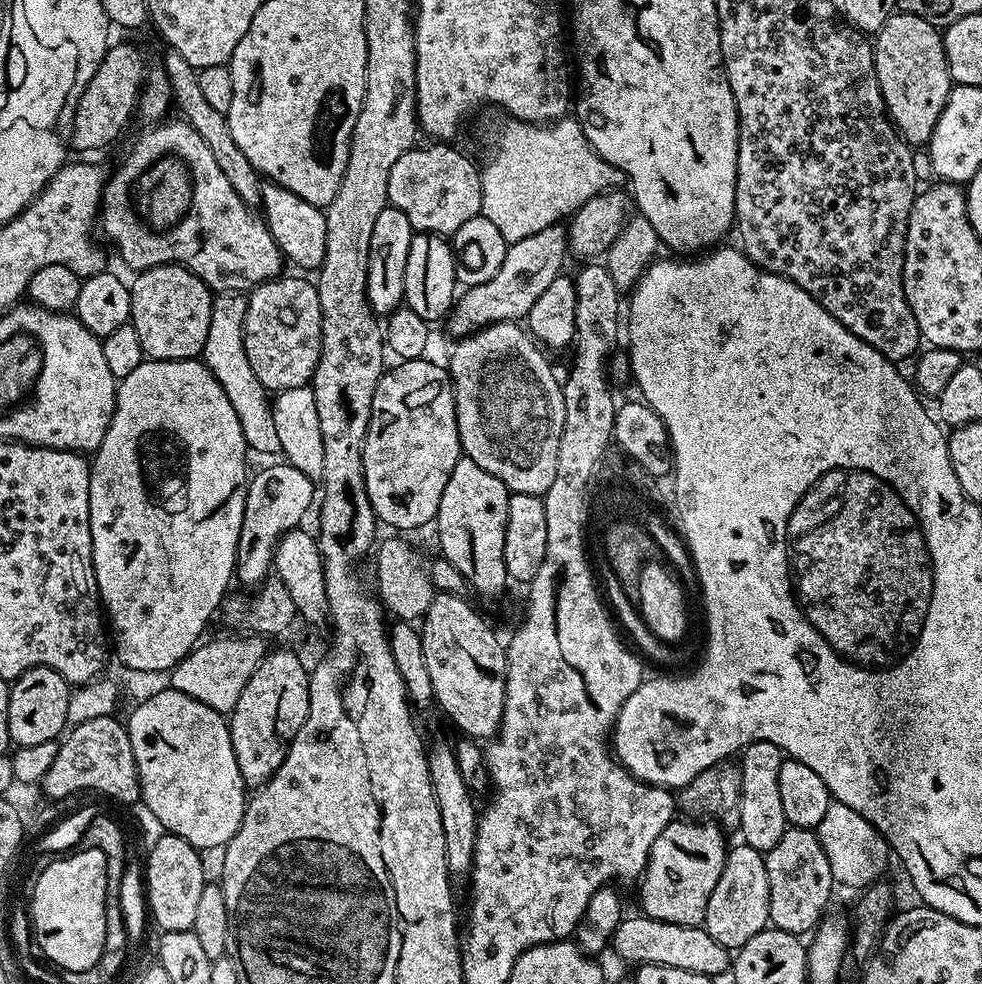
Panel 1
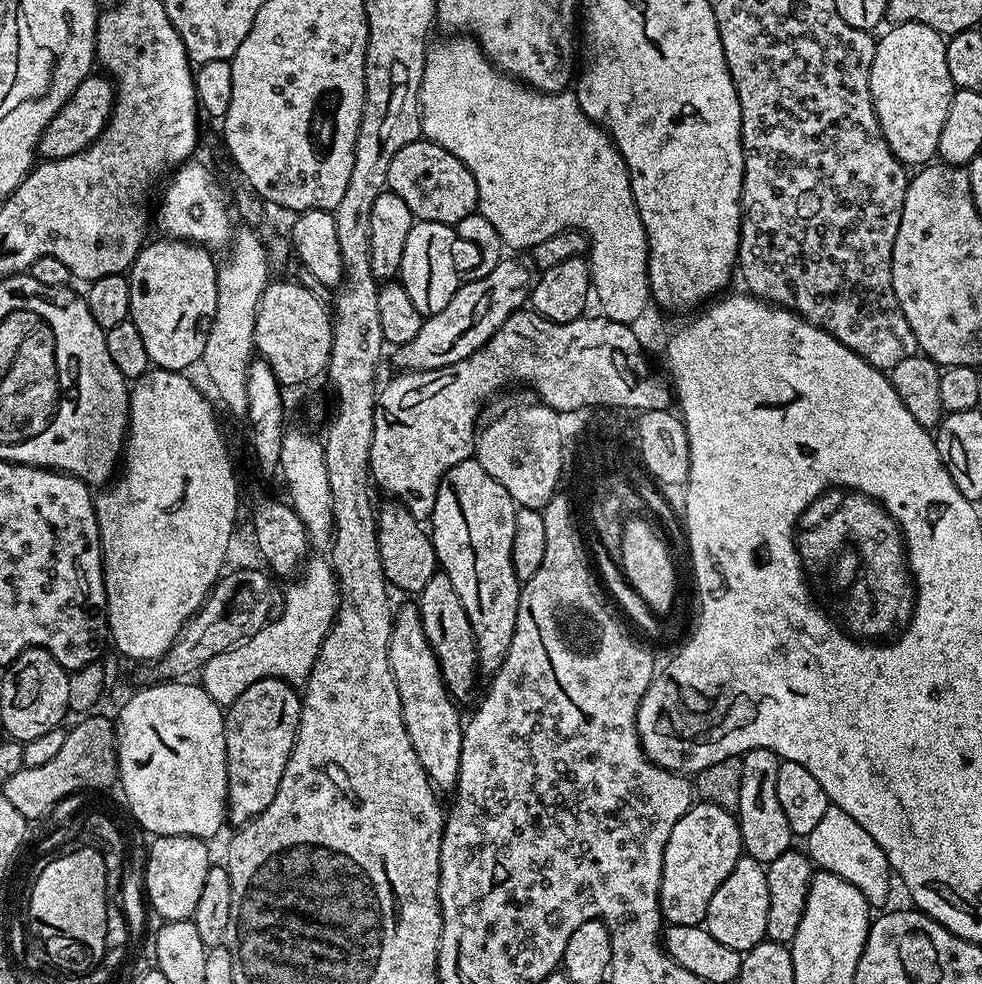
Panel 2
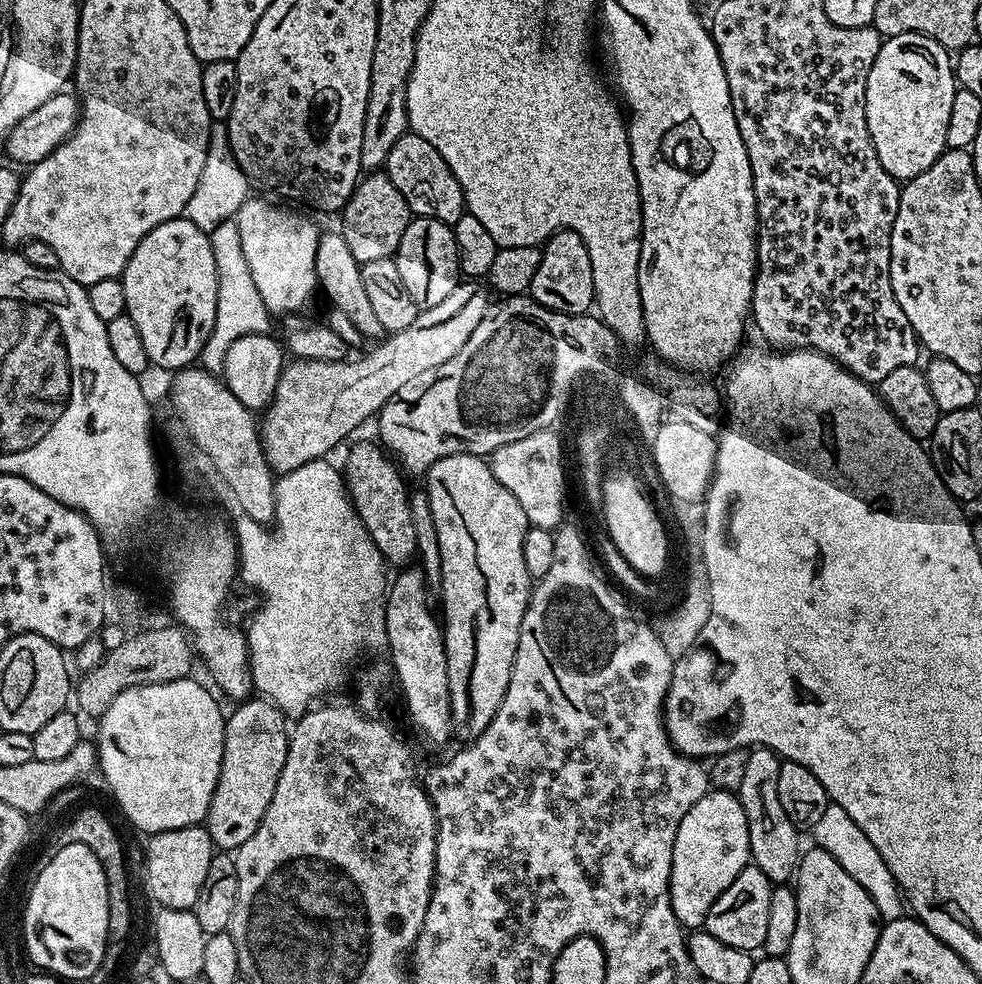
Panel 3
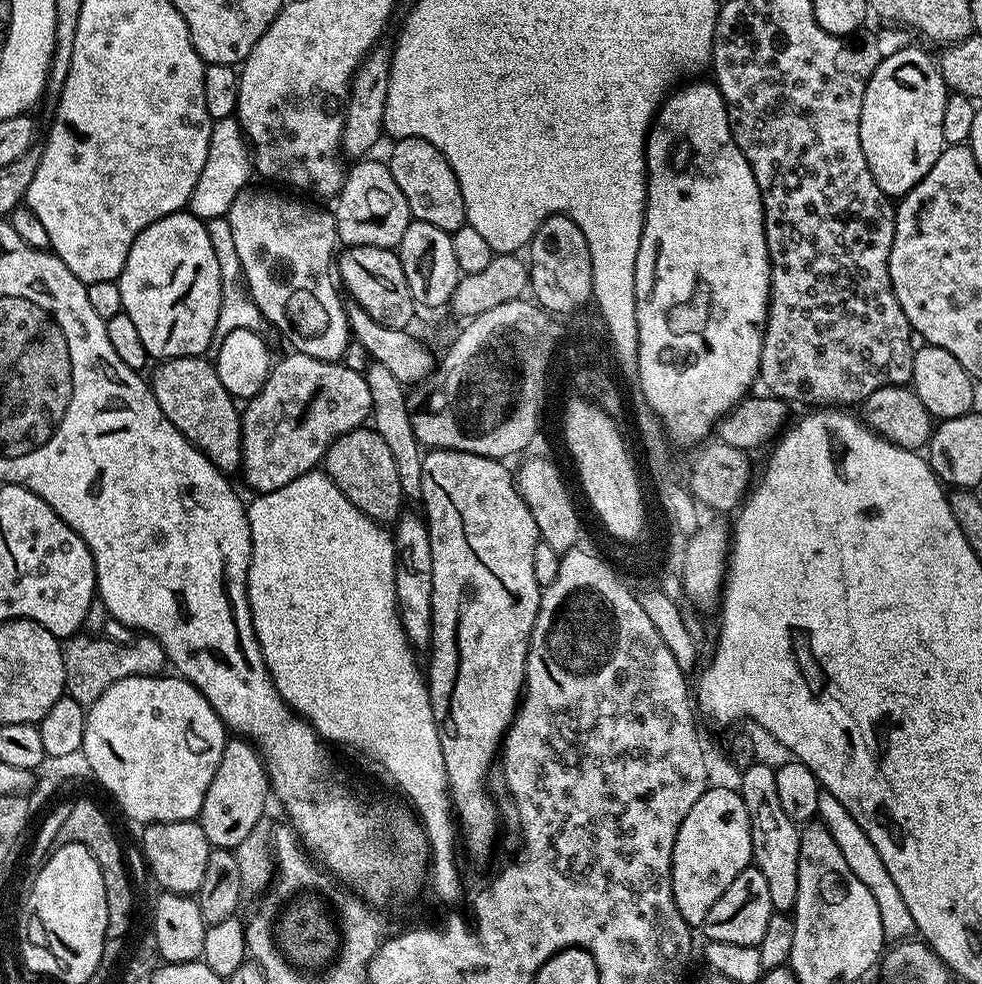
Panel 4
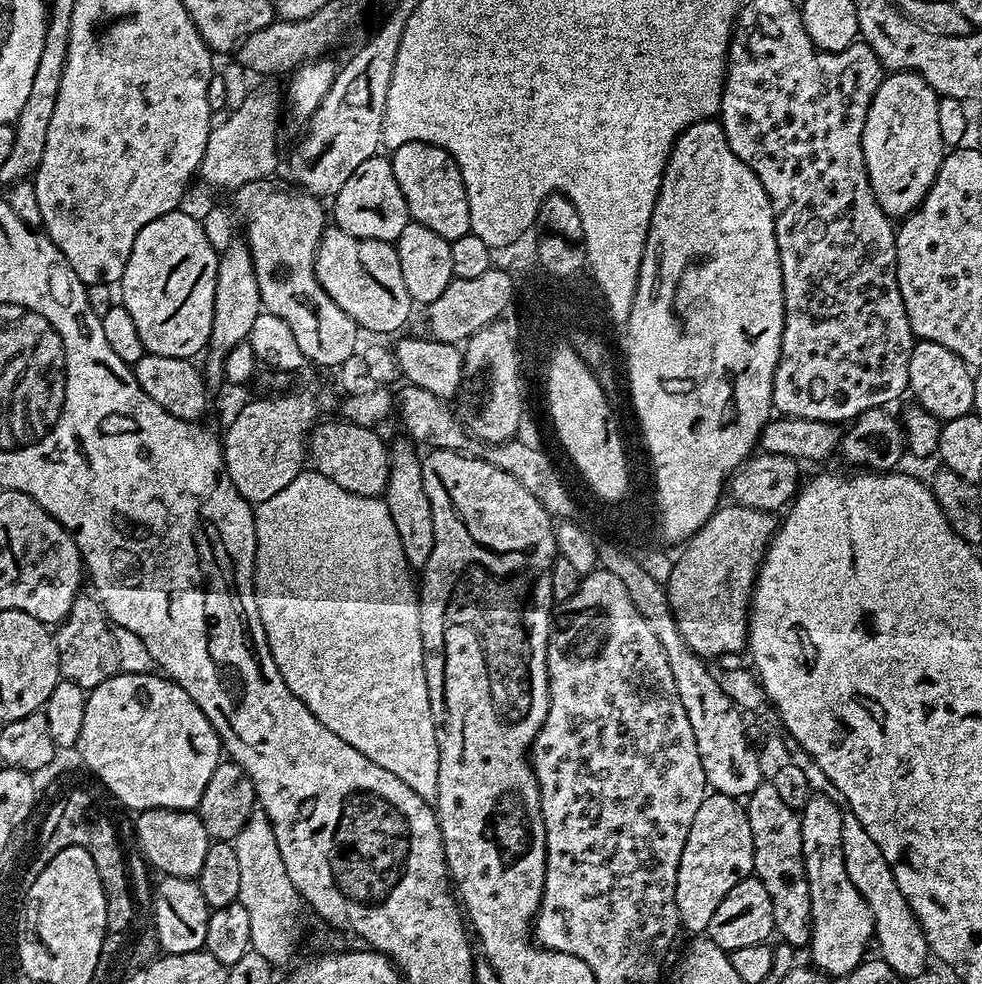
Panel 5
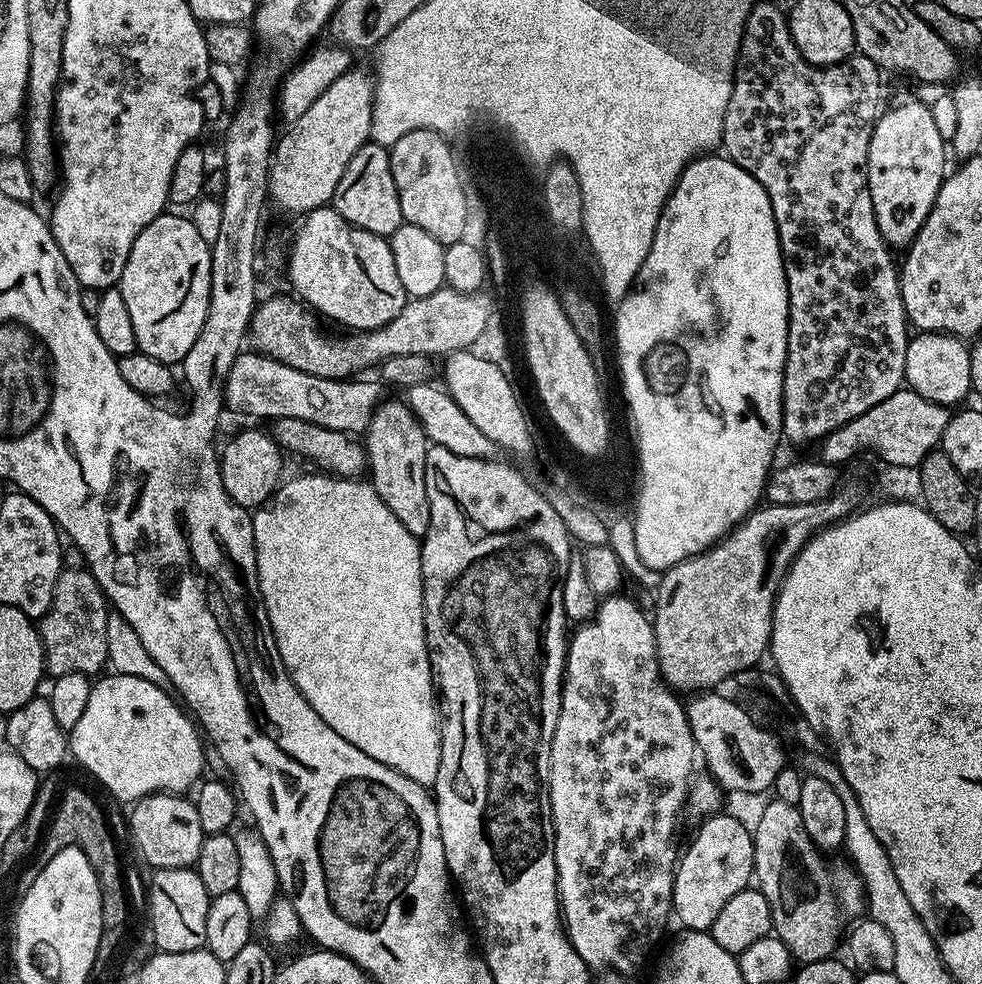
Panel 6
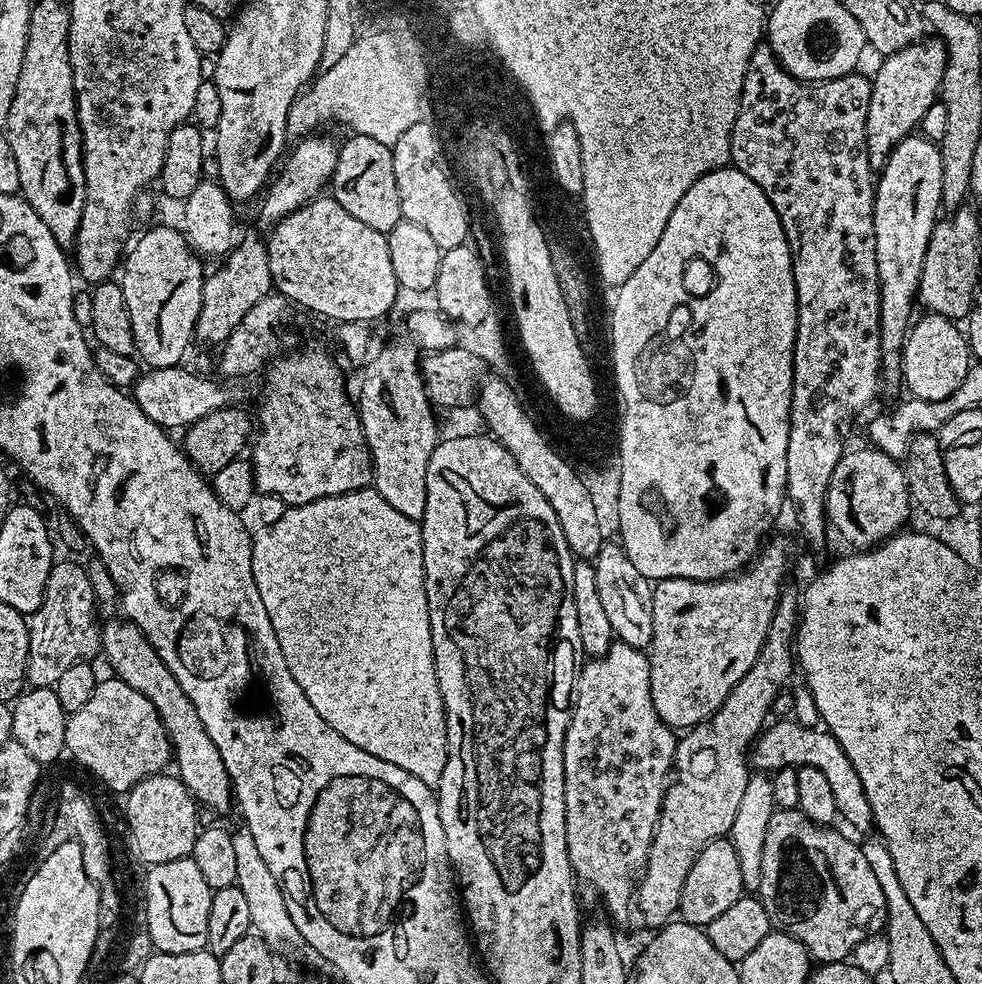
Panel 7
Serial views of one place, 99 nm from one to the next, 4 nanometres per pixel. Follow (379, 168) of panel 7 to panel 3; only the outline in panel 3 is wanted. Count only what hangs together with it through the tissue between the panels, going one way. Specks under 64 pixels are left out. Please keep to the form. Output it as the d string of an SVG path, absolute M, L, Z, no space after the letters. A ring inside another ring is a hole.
M380 170L365 175L357 183L348 204L342 209L343 216L344 241L346 246L350 246L350 254L354 254L354 258L361 265L395 257L398 242L402 242L402 234L410 219L406 198L398 194L398 186L394 186L394 182L390 182L390 178Z

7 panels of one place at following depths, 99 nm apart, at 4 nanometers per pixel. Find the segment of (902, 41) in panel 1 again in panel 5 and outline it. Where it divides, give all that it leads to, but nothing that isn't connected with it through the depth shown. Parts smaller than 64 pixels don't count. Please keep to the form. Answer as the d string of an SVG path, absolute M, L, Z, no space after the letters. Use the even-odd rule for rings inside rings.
M892 72L881 79L866 114L862 150L878 206L890 218L909 216L926 198L946 155L938 134L938 97L916 72Z

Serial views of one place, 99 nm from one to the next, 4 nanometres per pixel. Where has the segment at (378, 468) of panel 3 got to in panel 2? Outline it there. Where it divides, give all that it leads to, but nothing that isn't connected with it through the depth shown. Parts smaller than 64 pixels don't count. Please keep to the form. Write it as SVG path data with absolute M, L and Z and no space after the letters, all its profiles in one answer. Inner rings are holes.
M395 501L379 509L377 513L376 541L385 580L391 587L396 587L412 594L419 594L427 582L439 569L439 560L433 548L432 539L427 534L421 521L416 520L406 508Z

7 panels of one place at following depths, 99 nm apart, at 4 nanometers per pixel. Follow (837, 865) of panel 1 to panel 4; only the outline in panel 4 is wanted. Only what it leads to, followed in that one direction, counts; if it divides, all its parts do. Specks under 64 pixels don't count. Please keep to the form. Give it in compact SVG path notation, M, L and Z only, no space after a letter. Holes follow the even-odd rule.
M821 791L818 798L818 820L830 830L830 838L838 842L838 850L842 850L842 858L846 858L846 866L854 870L854 875L862 881L862 886L874 894L874 902L878 902L878 915L882 918L882 930L884 931L885 941L899 942L909 939L916 932L914 917L910 915L910 909L906 907L906 902L894 886L894 878L890 878L890 870L886 870L886 865L882 863L882 858L878 858L878 850L874 850L874 842L866 838L866 830L854 822L854 814L834 798L834 794Z

